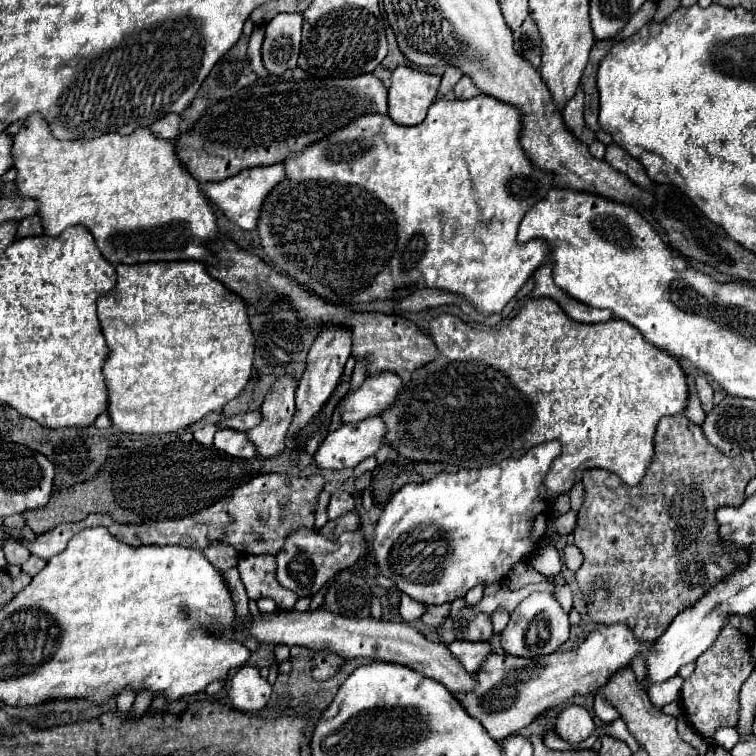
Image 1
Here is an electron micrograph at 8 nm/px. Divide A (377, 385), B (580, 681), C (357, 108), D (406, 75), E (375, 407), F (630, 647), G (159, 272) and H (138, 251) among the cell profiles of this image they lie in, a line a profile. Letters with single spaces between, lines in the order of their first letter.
A E
B F
C
D
G
H

